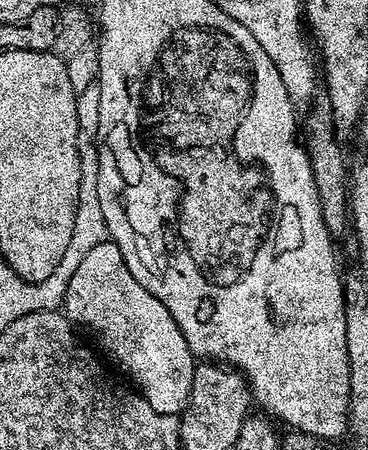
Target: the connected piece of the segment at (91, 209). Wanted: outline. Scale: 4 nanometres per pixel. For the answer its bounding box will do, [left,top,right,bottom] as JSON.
[40,83,110,305]

